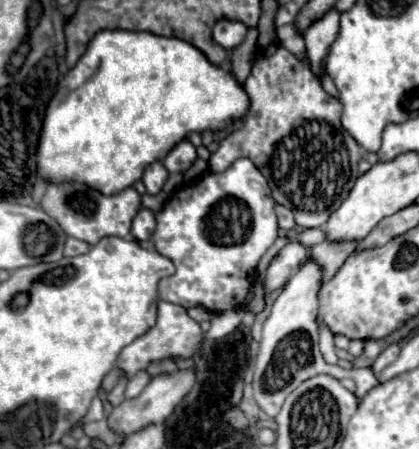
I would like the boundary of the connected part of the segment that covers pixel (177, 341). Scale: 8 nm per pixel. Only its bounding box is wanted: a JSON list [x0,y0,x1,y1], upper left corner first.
[118,301,202,377]

